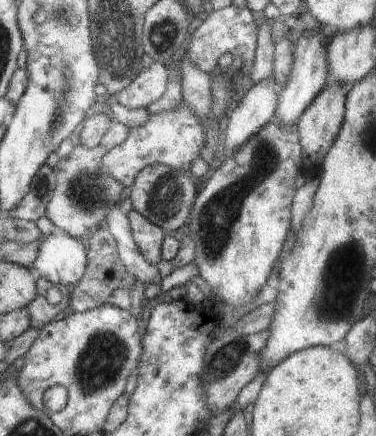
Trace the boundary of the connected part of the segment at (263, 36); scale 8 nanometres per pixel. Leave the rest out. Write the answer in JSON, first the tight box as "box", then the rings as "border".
{"box":[250,21,274,83],"border":[[[265,21],[257,31],[256,57],[254,67],[250,71],[253,83],[262,83],[272,75],[274,63],[274,44],[272,39],[272,21]]]}

